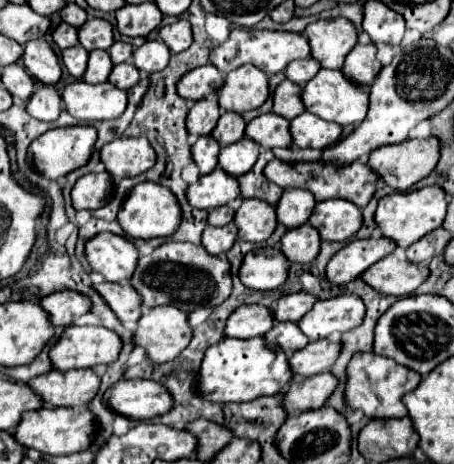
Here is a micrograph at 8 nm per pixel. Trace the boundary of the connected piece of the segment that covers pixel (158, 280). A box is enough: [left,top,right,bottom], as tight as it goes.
[131,243,231,313]

